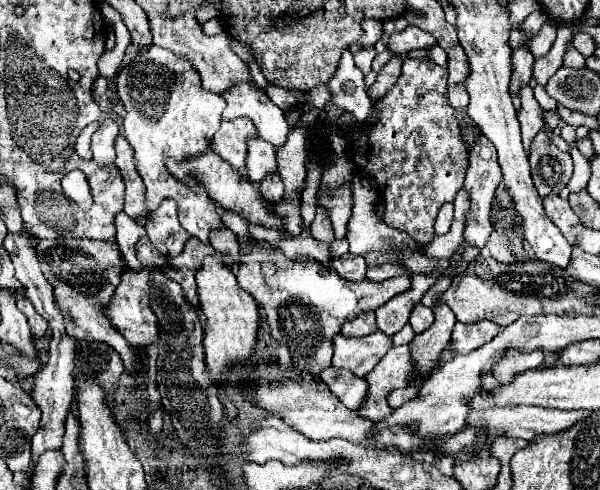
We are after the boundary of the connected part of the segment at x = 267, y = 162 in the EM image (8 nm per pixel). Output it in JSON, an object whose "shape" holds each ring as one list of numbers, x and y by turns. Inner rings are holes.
{"shape":[[258,134,254,140,248,140,248,154,246,154,246,170,252,182,260,182,266,174,276,172,276,156,274,146,262,140]]}

